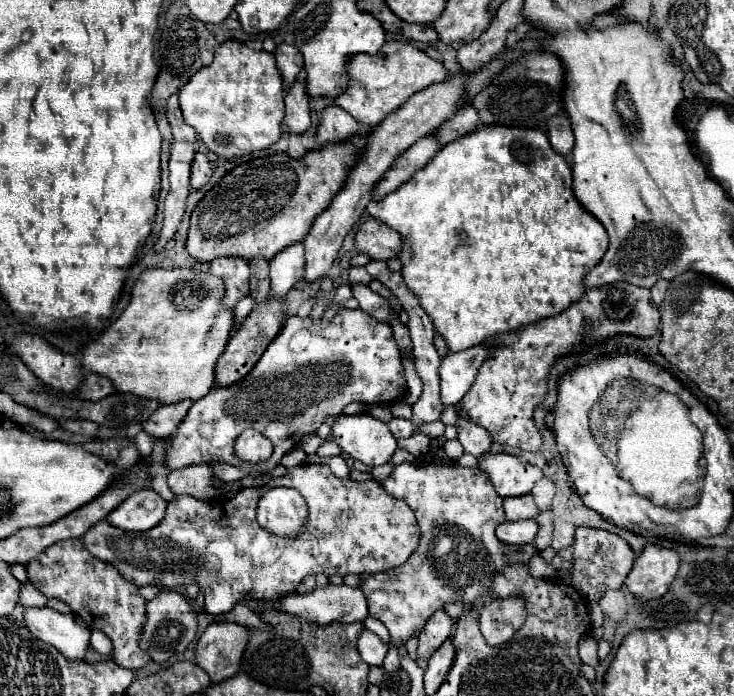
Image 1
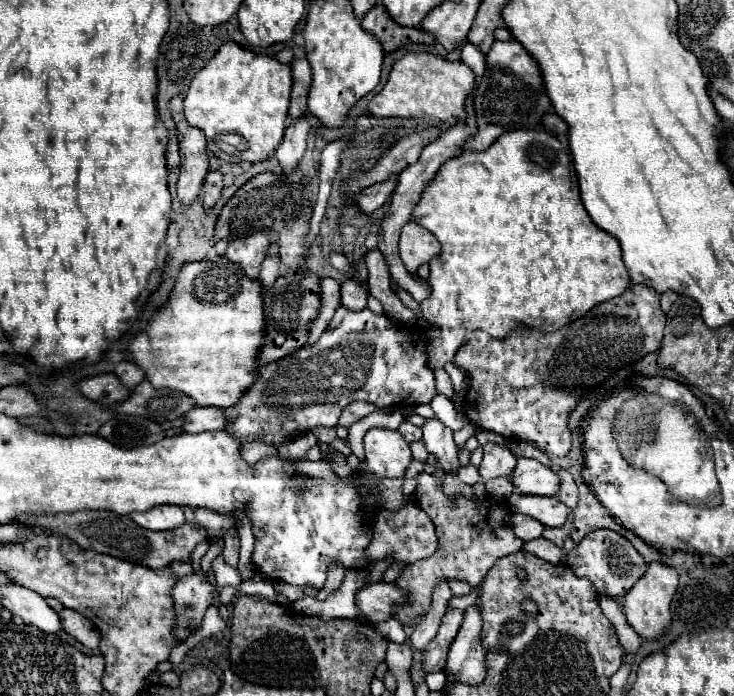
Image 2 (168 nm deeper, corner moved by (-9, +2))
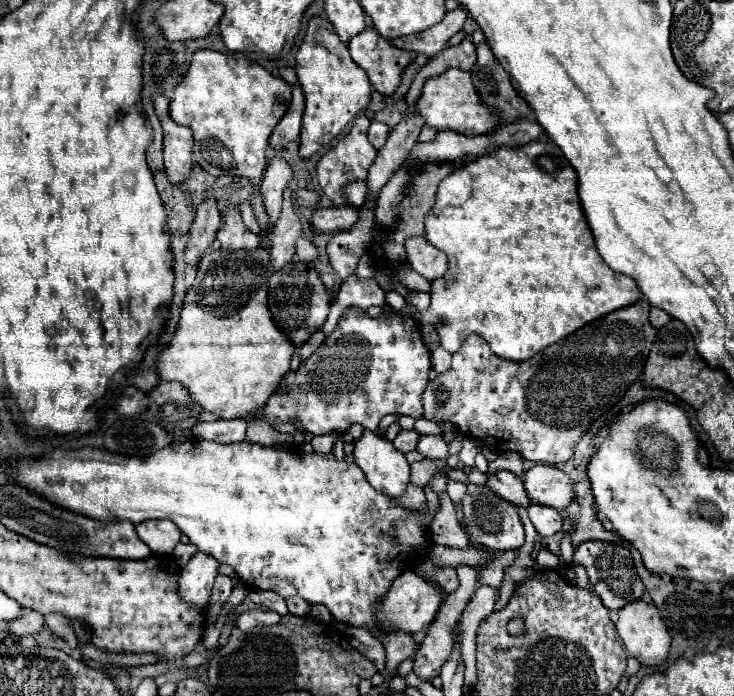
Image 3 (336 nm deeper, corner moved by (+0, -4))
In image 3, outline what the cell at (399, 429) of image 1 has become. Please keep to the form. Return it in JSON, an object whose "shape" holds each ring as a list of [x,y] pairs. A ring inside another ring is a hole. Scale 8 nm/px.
{"shape":[[[401,430],[401,432],[397,434],[397,438],[393,440],[393,444],[395,444],[395,448],[397,448],[399,452],[407,454],[407,452],[411,452],[411,450],[417,448],[419,438],[421,438],[421,434],[415,432],[415,430]]]}

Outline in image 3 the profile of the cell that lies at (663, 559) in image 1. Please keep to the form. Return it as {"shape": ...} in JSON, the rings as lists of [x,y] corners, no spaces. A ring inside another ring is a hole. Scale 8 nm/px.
{"shape":[[[635,600],[617,612],[617,632],[629,656],[643,666],[659,666],[667,660],[671,634],[653,604]]]}

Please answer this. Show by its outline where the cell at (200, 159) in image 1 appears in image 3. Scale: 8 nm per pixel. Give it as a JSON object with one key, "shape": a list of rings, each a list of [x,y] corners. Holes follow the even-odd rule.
{"shape":[[[209,198],[197,208],[197,216],[189,232],[189,242],[185,250],[185,262],[189,266],[197,266],[201,256],[211,248],[219,224],[221,224],[221,214],[217,210],[217,202]]]}

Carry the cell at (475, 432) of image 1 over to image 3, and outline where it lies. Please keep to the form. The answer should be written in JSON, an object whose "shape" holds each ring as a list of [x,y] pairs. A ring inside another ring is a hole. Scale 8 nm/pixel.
{"shape":[[[499,470],[499,472],[491,474],[487,488],[493,490],[495,494],[499,494],[501,498],[509,500],[515,506],[523,506],[523,508],[531,506],[531,500],[529,500],[529,494],[525,492],[523,480],[507,470]]]}

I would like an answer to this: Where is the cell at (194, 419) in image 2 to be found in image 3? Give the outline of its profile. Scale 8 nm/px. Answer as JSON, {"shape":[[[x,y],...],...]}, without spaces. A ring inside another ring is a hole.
{"shape":[[[217,420],[217,422],[201,422],[193,428],[197,438],[215,440],[215,442],[243,442],[245,440],[247,422],[245,420]]]}

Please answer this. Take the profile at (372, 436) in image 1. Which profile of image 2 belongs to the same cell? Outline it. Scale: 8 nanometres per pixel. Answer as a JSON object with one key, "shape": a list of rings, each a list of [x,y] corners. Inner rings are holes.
{"shape":[[[370,428],[364,436],[364,452],[368,468],[378,478],[400,478],[412,460],[408,442],[388,428]]]}

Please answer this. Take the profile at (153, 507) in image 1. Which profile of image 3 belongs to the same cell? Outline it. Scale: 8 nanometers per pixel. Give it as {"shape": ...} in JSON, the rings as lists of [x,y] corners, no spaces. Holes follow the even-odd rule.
{"shape":[[[147,520],[145,524],[137,524],[137,534],[153,554],[171,554],[181,538],[181,532],[177,532],[171,520]]]}

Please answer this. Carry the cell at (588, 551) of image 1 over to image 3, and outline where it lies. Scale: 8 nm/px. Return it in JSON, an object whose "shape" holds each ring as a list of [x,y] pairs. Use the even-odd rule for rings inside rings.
{"shape":[[[585,542],[579,544],[575,548],[575,562],[583,564],[587,574],[589,574],[589,582],[591,588],[599,594],[599,598],[603,600],[603,604],[609,610],[621,610],[623,606],[627,606],[633,600],[641,600],[645,596],[645,586],[641,582],[641,578],[637,576],[631,552],[619,544],[605,544],[605,542]]]}

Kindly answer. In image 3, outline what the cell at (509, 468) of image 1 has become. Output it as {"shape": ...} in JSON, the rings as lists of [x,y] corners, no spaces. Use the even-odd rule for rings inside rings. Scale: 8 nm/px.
{"shape":[[[535,464],[529,472],[525,472],[523,482],[531,500],[537,504],[565,510],[575,500],[573,480],[557,466]]]}

